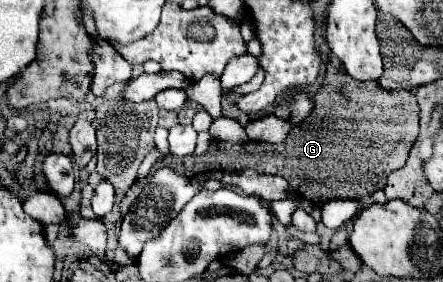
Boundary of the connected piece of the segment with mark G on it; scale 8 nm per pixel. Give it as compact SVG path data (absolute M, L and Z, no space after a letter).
M326 64L326 76L322 82L322 88L312 98L314 108L304 122L298 122L292 126L288 138L284 144L262 144L262 142L248 142L248 144L230 144L222 140L212 140L210 148L202 156L190 156L190 158L160 158L154 164L156 168L168 166L176 170L180 176L194 178L196 174L206 174L212 170L220 172L240 172L240 170L256 170L260 174L278 174L290 182L290 186L312 204L324 204L328 200L362 200L364 192L382 190L386 186L386 176L398 168L402 168L408 160L408 154L418 138L418 102L410 90L398 90L398 92L386 92L378 86L378 82L358 82L352 80L344 70L334 68L332 64Z

